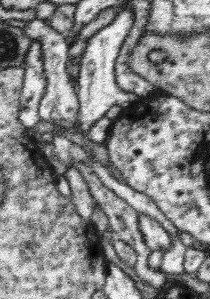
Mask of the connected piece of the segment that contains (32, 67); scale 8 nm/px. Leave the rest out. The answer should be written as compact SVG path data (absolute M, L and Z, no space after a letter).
M32 40L25 56L26 67L20 95L19 116L22 125L27 129L35 127L40 121L38 108L46 92L46 77L42 62L42 43Z

